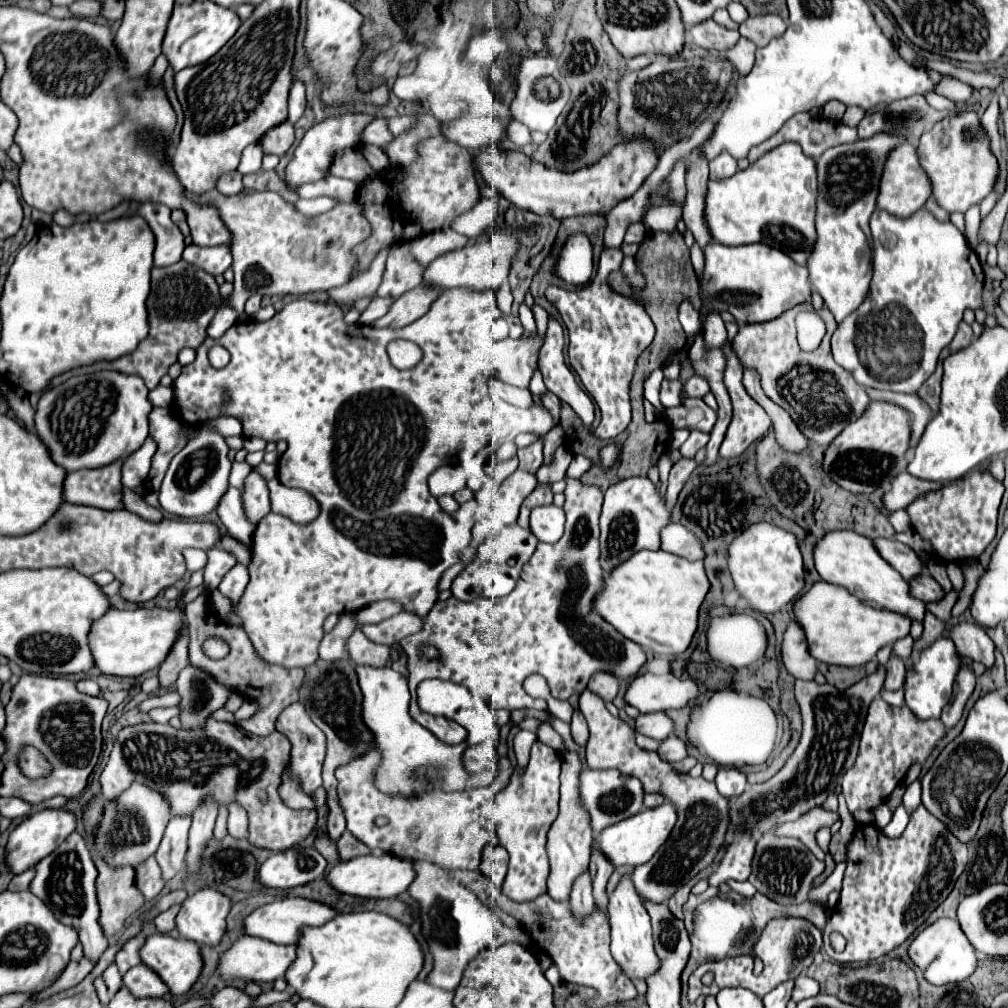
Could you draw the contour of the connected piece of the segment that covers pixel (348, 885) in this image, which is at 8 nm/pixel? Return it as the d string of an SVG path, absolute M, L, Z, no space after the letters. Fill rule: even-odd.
M384 853L382 857L364 855L352 861L342 861L326 875L326 879L340 893L370 897L370 899L386 899L386 897L398 897L406 893L412 881L416 879L416 869L414 869L414 861L408 857L390 855L390 853Z

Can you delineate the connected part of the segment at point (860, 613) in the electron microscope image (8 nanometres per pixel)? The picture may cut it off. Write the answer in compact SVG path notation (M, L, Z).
M818 581L812 585L810 591L806 591L796 603L794 603L794 617L802 623L806 639L808 639L808 647L810 653L816 661L828 663L828 665L842 665L842 667L862 667L868 661L872 661L876 657L876 653L886 647L886 645L894 645L898 639L904 639L906 635L910 635L910 623L902 617L896 615L888 609L880 609L880 607L872 607L872 605L864 605L860 599L856 599L854 595L848 595L848 591L844 591L842 587L836 585L828 585L824 581Z

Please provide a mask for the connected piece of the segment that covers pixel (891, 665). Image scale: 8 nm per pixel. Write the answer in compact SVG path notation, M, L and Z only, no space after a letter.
M890 657L888 665L886 665L886 683L884 689L886 691L898 691L904 687L904 679L906 679L906 669L904 669L904 661L898 657Z

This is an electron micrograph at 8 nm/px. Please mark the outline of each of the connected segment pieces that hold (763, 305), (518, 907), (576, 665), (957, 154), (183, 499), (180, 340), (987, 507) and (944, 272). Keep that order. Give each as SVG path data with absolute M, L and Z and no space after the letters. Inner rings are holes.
M710 243L704 249L704 289L708 295L710 305L714 311L728 311L734 315L738 325L744 323L766 323L776 317L780 317L784 311L808 303L812 299L812 283L808 279L808 269L800 267L794 263L788 255L784 255L780 249L764 245L764 243L750 243L750 245L738 245L738 247L728 247L720 243Z
M498 895L496 897L498 907L512 915L516 921L524 925L524 929L530 933L532 943L546 951L548 957L556 957L556 967L586 967L582 971L582 983L586 987L592 987L598 991L598 995L590 1001L590 1007L604 1007L604 1005L616 1005L628 999L636 997L636 989L632 981L624 975L622 967L612 959L610 953L610 923L608 913L600 911L600 907L594 907L594 911L582 919L574 917L570 899L566 901L554 901L550 895L540 895L532 901L514 903L512 899Z
M566 479L566 531L562 539L554 545L550 543L538 543L534 555L530 561L524 565L522 575L514 587L514 591L506 597L498 599L476 599L472 603L460 601L456 597L450 597L448 601L438 601L436 607L426 615L424 629L416 635L408 635L406 639L400 641L402 649L408 655L408 681L410 681L410 691L412 691L412 703L410 703L410 715L416 723L432 731L442 743L446 745L458 745L467 737L467 731L452 719L442 716L422 713L418 709L416 701L416 687L424 679L442 679L442 681L454 681L458 685L464 685L470 691L480 691L494 703L494 709L546 709L544 699L530 697L522 683L528 675L542 675L550 687L550 695L556 699L568 699L572 693L582 693L590 681L592 675L598 671L606 671L616 675L620 681L628 679L638 673L638 669L646 663L646 653L642 647L624 635L620 635L610 623L606 623L596 611L594 611L594 601L598 593L604 587L604 571L600 569L598 557L598 517L600 517L600 507L604 501L604 493L598 487L592 485L582 485L578 479ZM430 645L440 651L440 657L436 659L424 659L420 653L416 655L416 647Z
M966 111L938 121L932 131L920 137L918 159L932 181L932 197L948 213L966 213L972 205L978 205L994 191L1000 173L998 159L990 149L990 139L980 125L980 115L976 111Z
M202 425L198 431L198 439L192 439L188 447L184 447L170 463L166 477L160 487L160 505L172 515L196 519L216 511L220 499L228 491L228 477L230 477L232 461L228 459L228 445L224 437L210 431L208 425Z
M178 261L176 265L168 267L154 267L152 289L146 301L150 323L148 337L138 345L134 353L114 361L100 361L96 363L96 369L114 369L120 373L140 375L146 387L154 389L160 383L160 379L168 373L168 367L176 363L180 349L184 347L196 349L206 339L206 329L216 313L208 309L218 309L222 303L224 299L220 297L218 283L214 283L214 277L202 271L200 267L190 265L186 261Z
M976 467L964 479L958 479L940 491L922 495L922 499L916 499L906 511L912 519L914 531L932 543L936 555L946 563L958 563L978 557L996 537L996 517L1002 493L1002 481L996 481L992 475L982 473L980 467Z
M924 207L904 219L880 209L872 215L870 229L874 237L874 277L870 295L860 309L838 323L838 329L832 335L832 355L834 361L850 371L864 387L896 393L916 393L936 371L940 351L952 343L964 311L984 309L984 271L966 237L950 221L938 221Z

